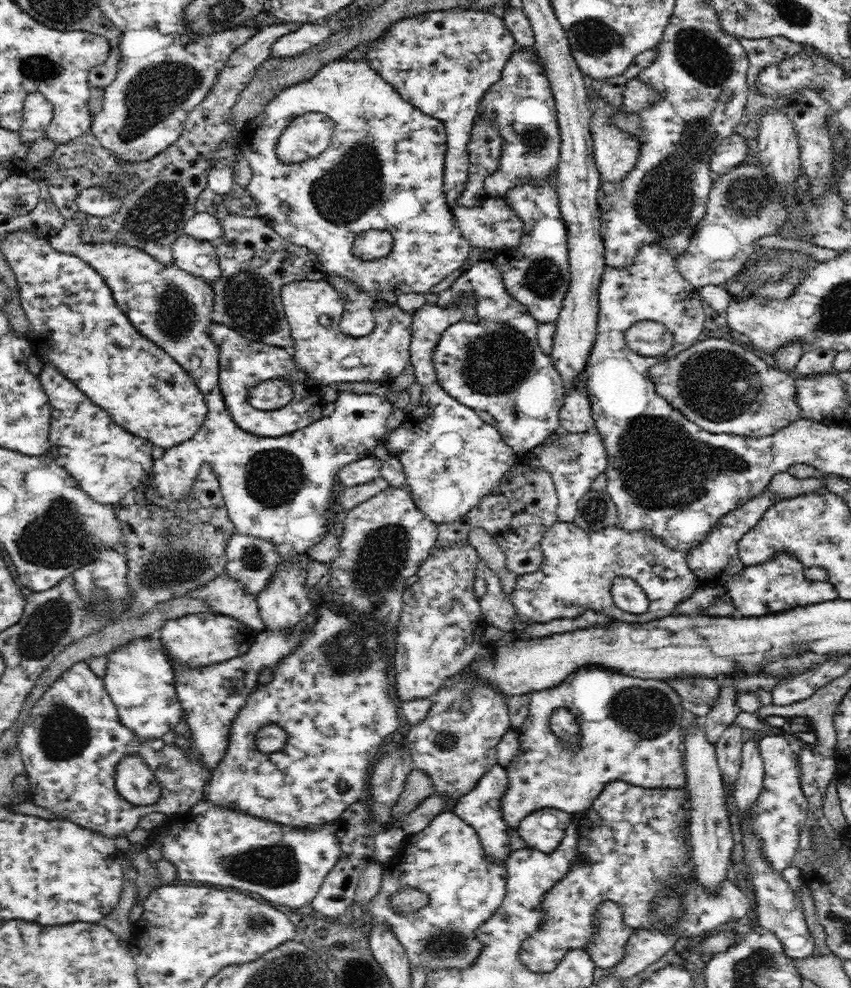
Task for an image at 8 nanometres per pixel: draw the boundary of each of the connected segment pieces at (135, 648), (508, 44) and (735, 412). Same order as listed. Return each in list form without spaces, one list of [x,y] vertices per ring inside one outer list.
[[[155,635],[135,639],[108,655],[103,678],[105,689],[117,708],[122,725],[141,740],[161,739],[184,717],[176,692],[174,667],[159,648]]]
[[[456,7],[455,9],[438,9],[437,11],[418,13],[411,17],[402,17],[400,20],[397,20],[386,32],[384,32],[380,38],[373,41],[373,45],[368,49],[367,55],[365,56],[365,60],[367,60],[370,68],[373,68],[388,84],[391,84],[391,86],[395,88],[395,91],[399,92],[399,95],[402,97],[402,99],[404,99],[404,101],[410,103],[410,105],[414,106],[423,114],[440,120],[442,124],[444,124],[447,135],[447,151],[445,154],[445,179],[443,189],[444,195],[446,195],[446,203],[448,203],[450,210],[453,210],[456,205],[460,205],[459,196],[465,189],[466,181],[468,181],[469,178],[470,162],[467,148],[471,140],[474,128],[474,120],[480,113],[481,99],[486,92],[488,92],[488,89],[495,82],[498,82],[498,80],[501,79],[504,65],[515,49],[515,38],[510,32],[510,29],[506,28],[506,23],[504,23],[504,19],[502,19],[502,17],[499,18],[498,16],[494,16],[488,10],[478,11],[476,9],[461,9],[460,7]]]
[[[709,337],[705,340],[692,344],[690,348],[668,357],[665,361],[655,364],[649,368],[650,380],[654,383],[655,390],[662,398],[665,398],[676,410],[679,410],[688,420],[697,424],[702,430],[711,432],[712,434],[720,434],[727,432],[738,436],[753,436],[754,438],[762,438],[762,436],[772,436],[774,432],[778,432],[781,428],[788,424],[796,423],[800,419],[800,407],[794,401],[796,398],[796,383],[793,374],[786,371],[776,370],[776,367],[770,367],[766,361],[758,357],[754,352],[745,350],[742,345],[738,345],[728,341],[727,339]]]

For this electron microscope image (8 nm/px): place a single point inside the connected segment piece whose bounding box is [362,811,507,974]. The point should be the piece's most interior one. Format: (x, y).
(446, 860)

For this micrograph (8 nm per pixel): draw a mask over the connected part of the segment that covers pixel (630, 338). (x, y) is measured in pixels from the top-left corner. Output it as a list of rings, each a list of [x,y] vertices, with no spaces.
[[[655,320],[635,322],[624,334],[629,349],[642,356],[668,353],[674,344],[674,335],[666,325]]]

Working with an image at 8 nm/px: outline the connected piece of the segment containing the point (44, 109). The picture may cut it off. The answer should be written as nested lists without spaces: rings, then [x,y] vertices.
[[[34,91],[26,95],[22,112],[20,137],[26,143],[34,143],[38,138],[45,138],[46,130],[52,123],[54,108],[44,94]]]

